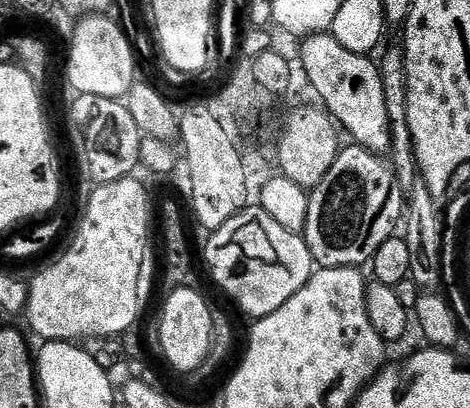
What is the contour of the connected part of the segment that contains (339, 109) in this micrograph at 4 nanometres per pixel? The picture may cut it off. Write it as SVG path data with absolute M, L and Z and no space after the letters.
M312 33L302 40L303 71L319 94L318 102L330 111L344 132L352 135L354 142L368 147L376 153L387 153L391 149L391 126L389 113L385 109L383 74L371 57L358 55L330 33Z

